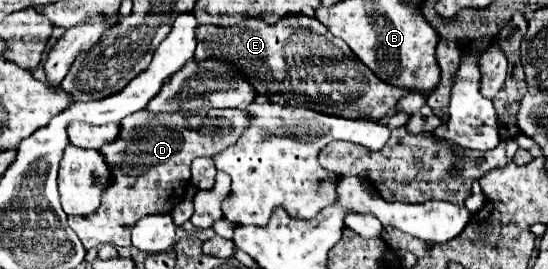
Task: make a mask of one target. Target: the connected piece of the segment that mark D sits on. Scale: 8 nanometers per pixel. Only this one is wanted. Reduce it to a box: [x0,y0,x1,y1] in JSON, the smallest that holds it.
[69,113,241,251]

